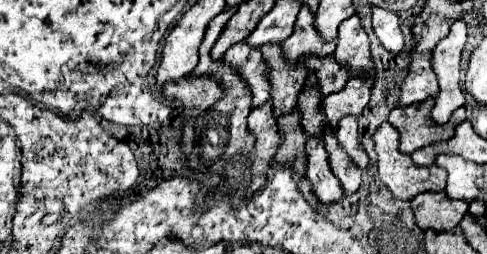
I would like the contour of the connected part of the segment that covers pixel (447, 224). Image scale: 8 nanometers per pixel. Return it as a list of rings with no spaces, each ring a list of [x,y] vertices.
[[[420,193],[410,201],[410,207],[416,217],[416,225],[420,229],[434,231],[452,231],[458,227],[462,217],[468,211],[468,203],[454,201],[440,193]]]

